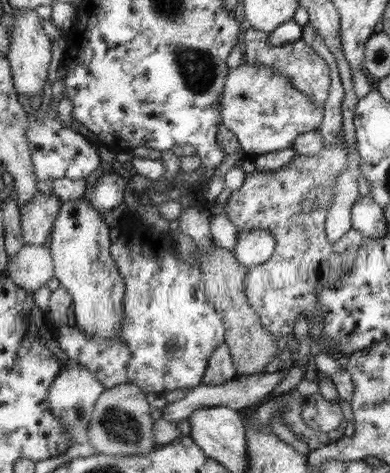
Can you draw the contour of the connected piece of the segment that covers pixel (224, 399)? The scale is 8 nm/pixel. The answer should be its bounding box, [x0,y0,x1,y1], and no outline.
[162,371,286,423]

